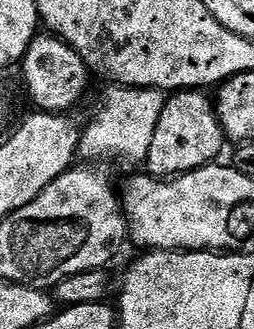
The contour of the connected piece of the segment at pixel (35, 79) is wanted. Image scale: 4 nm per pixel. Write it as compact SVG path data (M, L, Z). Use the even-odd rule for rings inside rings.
M38 34L33 37L21 60L19 71L25 79L25 88L33 99L32 107L42 112L72 113L72 108L84 98L89 80L91 81L91 73L83 58L79 58L71 45L52 34Z

